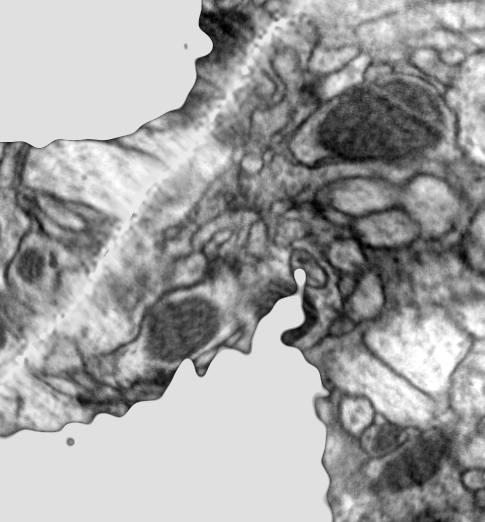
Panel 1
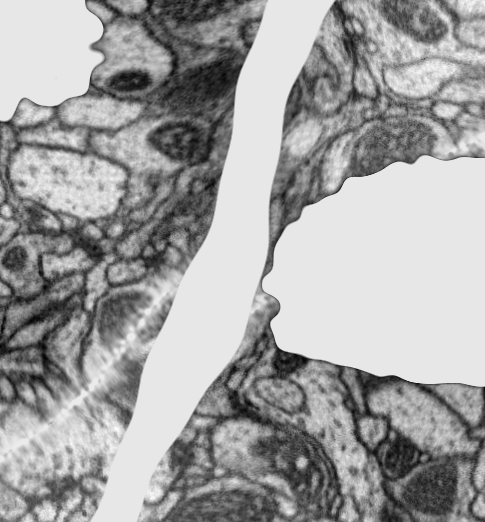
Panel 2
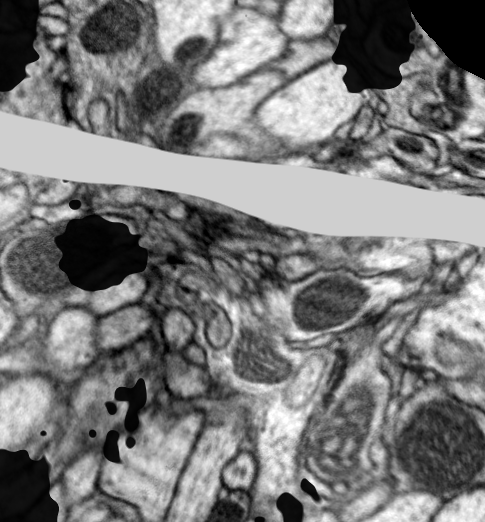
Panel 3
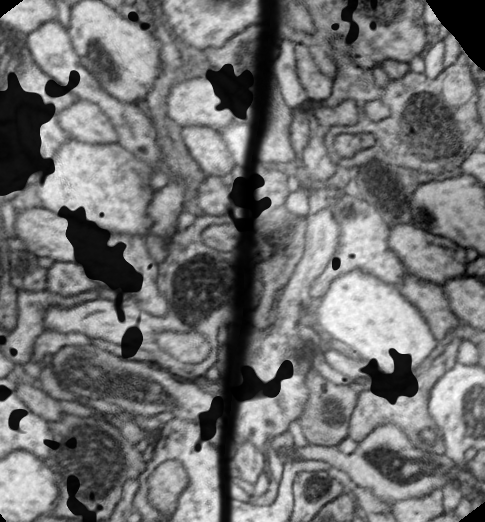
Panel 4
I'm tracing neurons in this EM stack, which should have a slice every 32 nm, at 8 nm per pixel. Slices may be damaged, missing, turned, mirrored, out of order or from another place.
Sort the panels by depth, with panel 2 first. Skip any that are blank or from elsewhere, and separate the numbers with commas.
2, 3, 1, 4

